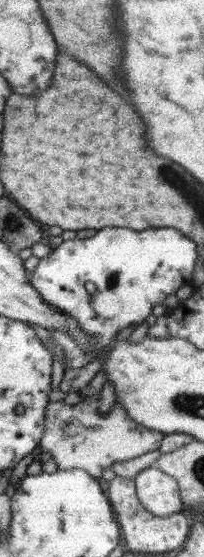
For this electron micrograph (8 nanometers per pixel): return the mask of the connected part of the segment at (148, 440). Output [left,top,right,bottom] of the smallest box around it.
[39,393,165,481]

